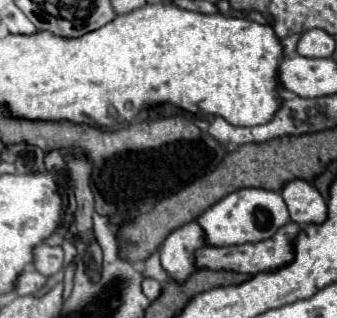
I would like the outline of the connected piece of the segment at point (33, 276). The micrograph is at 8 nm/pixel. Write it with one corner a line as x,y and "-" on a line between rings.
27,269
23,271
21,279
17,279
17,293
19,295
33,295
35,291
39,291
43,285
47,283
47,277
41,275
35,269

